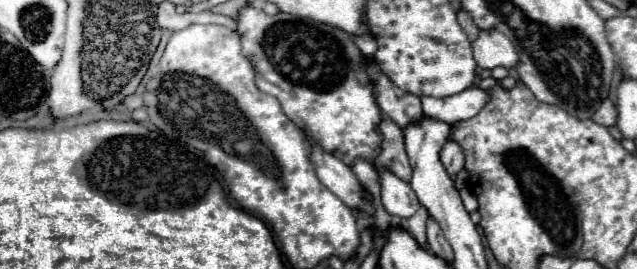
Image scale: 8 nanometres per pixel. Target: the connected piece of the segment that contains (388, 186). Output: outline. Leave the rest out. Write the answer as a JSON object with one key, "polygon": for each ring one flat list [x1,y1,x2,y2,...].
{"polygon":[[380,169,380,185,382,185,382,203,386,211,394,217,410,217,420,207,416,193,410,183,398,179,392,171]]}

